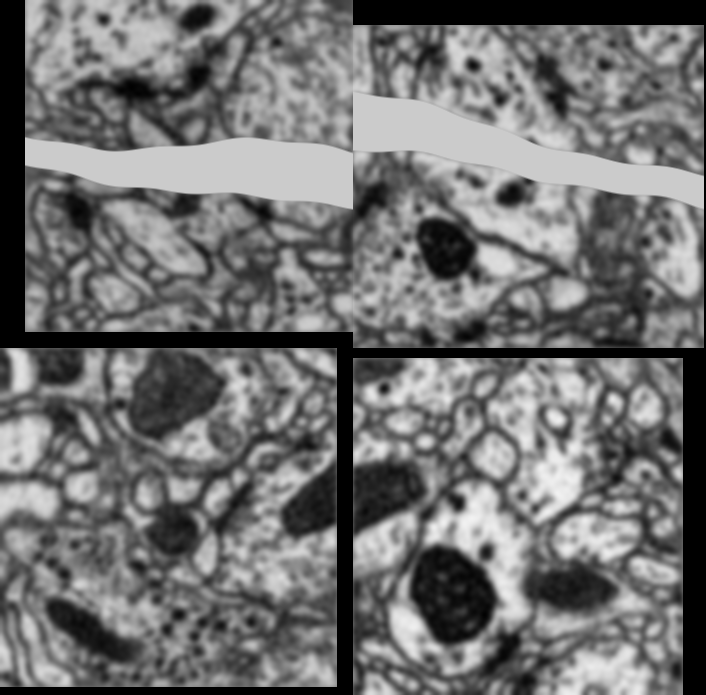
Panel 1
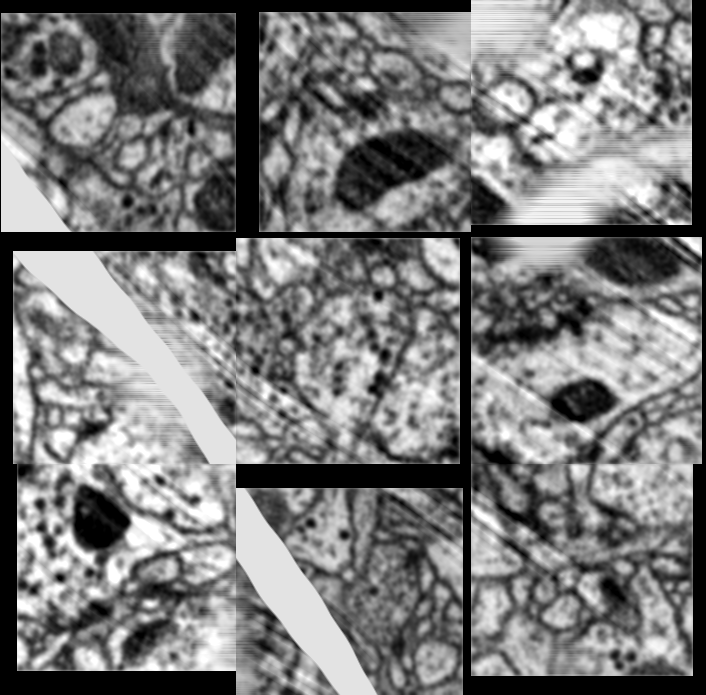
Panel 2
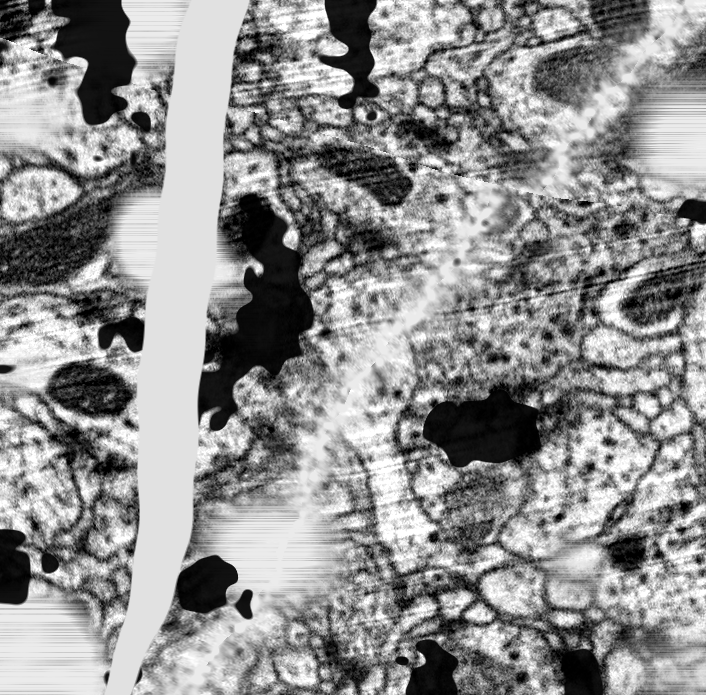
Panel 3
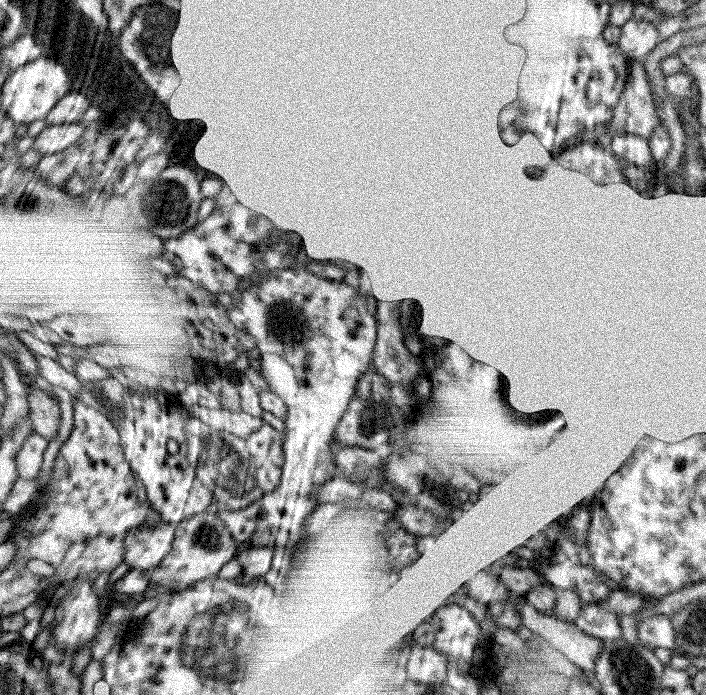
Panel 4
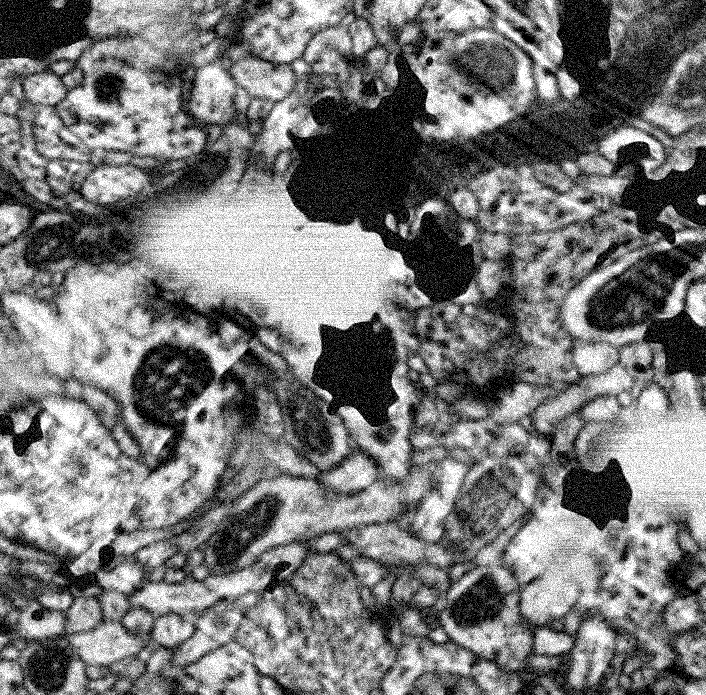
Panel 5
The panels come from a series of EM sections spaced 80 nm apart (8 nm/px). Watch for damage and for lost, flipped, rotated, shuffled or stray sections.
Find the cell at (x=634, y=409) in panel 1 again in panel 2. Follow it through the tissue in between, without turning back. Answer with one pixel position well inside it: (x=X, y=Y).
(x=683, y=45)

